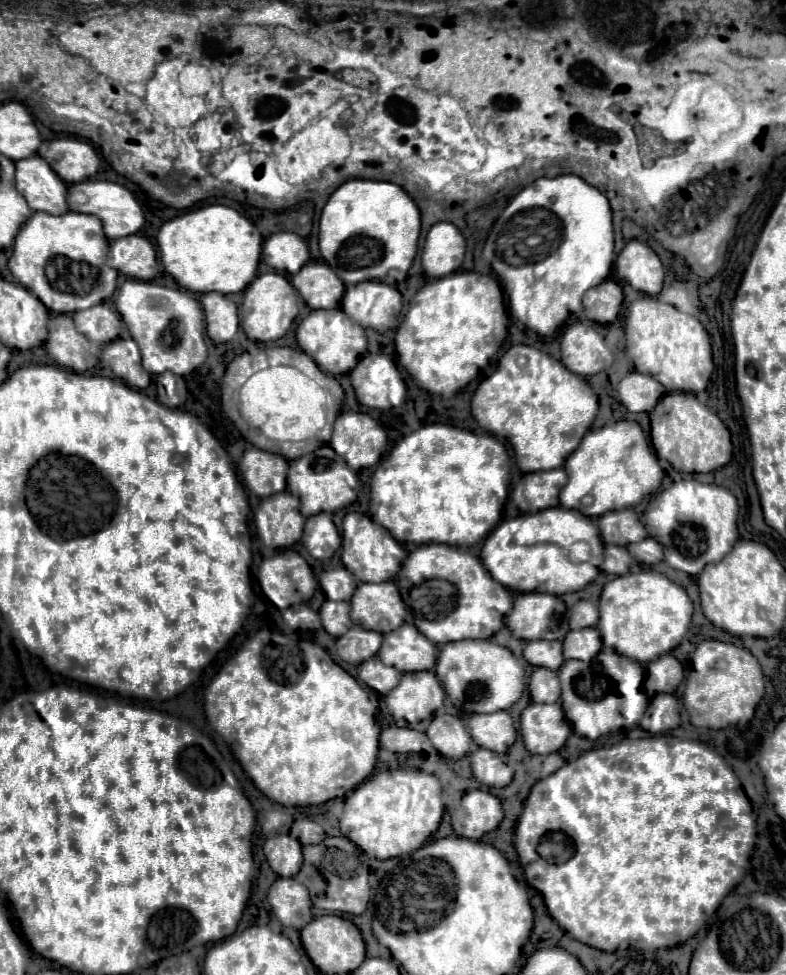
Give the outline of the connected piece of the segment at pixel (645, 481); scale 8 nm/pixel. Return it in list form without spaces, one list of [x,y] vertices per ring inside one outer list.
[[[626,420],[588,430],[582,444],[566,458],[564,470],[568,474],[568,484],[560,492],[560,504],[578,510],[588,518],[602,516],[608,510],[636,506],[644,496],[658,490],[664,476],[642,428],[636,422]]]

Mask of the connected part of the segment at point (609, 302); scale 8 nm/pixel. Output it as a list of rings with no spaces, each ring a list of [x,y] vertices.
[[[606,280],[584,294],[584,312],[592,322],[614,322],[622,304],[622,288],[614,280]]]

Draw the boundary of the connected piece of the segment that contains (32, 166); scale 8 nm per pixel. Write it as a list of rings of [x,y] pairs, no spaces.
[[[38,154],[16,162],[16,190],[26,198],[30,210],[48,214],[68,212],[68,186]]]

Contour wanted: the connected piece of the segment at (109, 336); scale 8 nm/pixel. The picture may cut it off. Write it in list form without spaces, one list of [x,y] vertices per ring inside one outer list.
[[[96,304],[88,310],[74,312],[74,324],[88,340],[106,344],[122,334],[122,318],[108,304]]]

